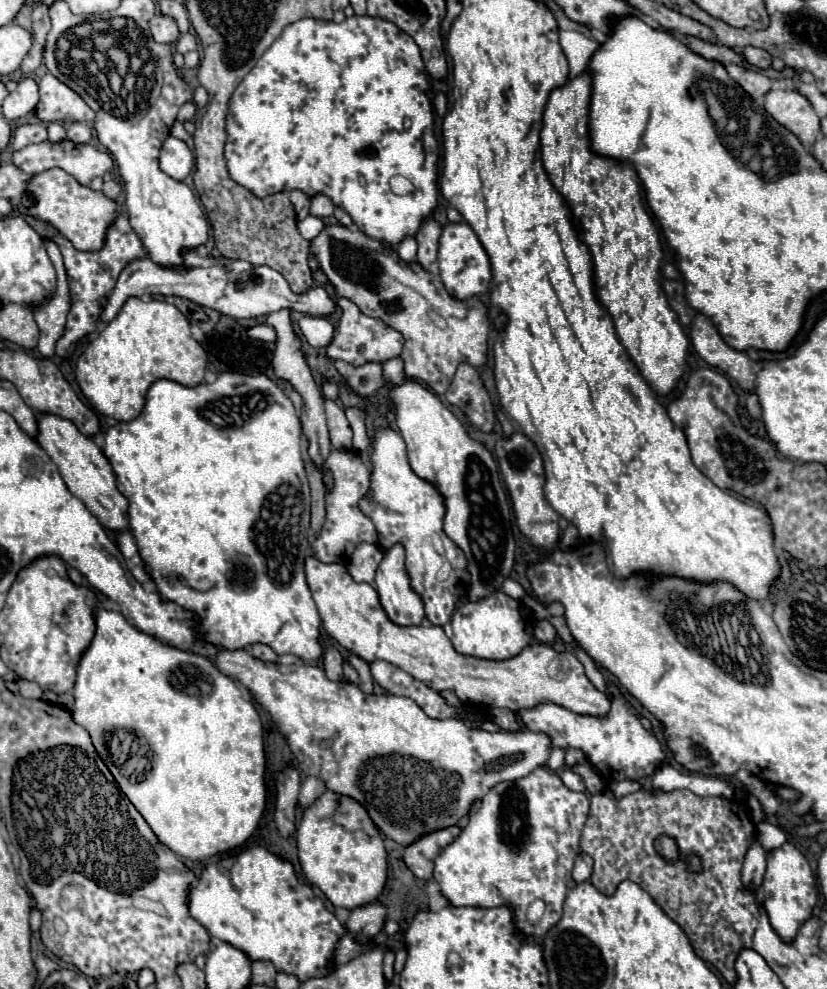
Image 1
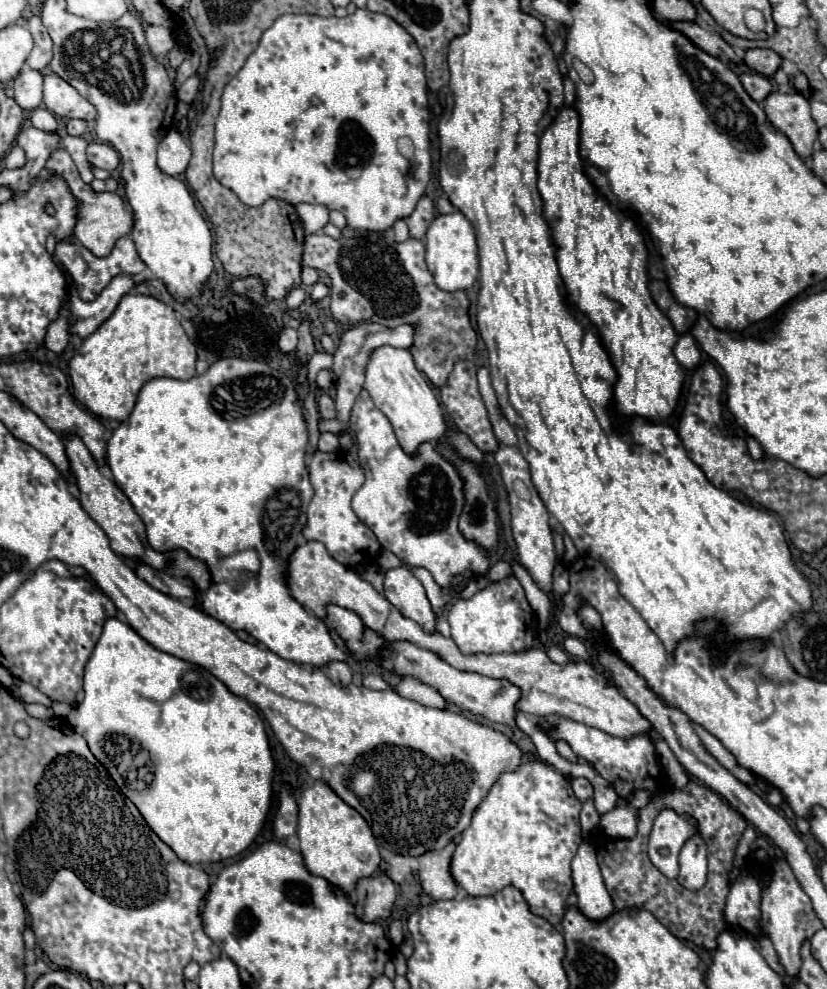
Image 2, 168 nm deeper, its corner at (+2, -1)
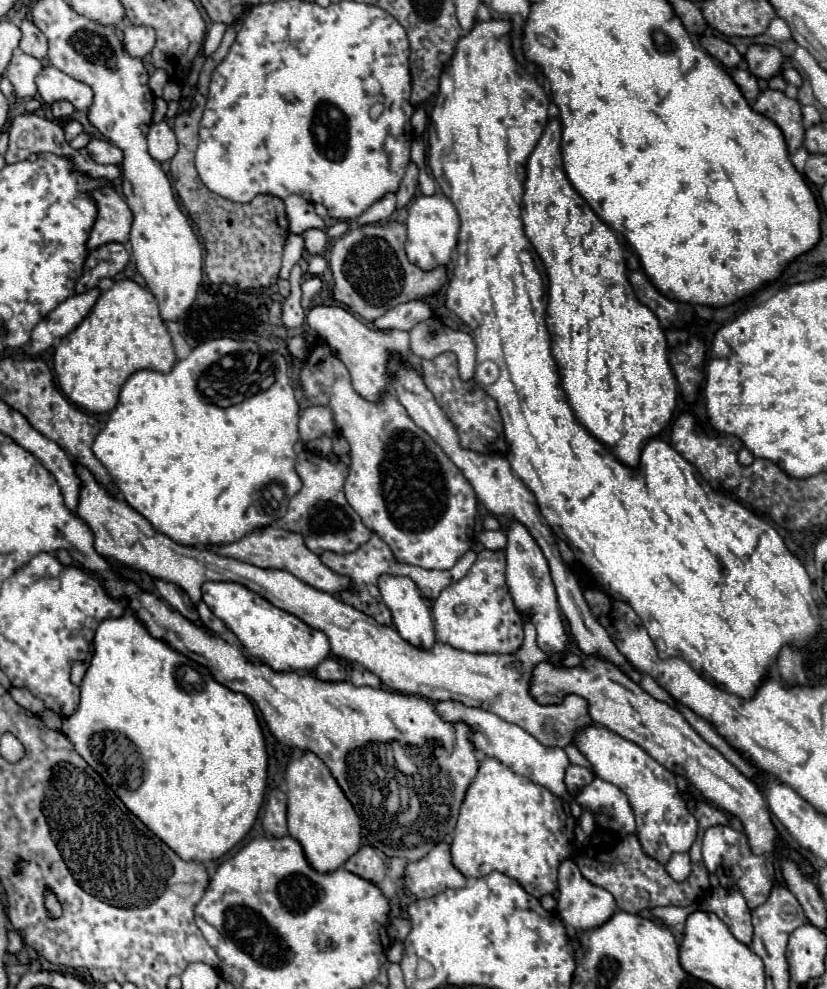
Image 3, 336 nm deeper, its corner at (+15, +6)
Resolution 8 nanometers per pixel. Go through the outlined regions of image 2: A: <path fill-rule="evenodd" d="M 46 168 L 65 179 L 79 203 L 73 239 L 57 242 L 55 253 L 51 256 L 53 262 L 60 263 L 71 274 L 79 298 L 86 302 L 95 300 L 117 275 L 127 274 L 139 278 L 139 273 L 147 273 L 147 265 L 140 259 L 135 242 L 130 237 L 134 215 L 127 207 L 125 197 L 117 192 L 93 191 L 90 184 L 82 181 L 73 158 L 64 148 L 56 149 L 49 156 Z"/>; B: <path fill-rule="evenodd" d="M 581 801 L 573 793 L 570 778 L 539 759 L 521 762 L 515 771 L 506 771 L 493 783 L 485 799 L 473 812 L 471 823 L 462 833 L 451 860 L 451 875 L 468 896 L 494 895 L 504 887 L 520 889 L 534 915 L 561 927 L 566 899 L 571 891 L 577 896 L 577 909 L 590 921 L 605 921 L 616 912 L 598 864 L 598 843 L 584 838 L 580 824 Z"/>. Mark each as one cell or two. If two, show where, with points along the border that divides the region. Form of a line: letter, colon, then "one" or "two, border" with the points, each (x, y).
A: two, border (129, 235), (122, 236), (104, 256), (97, 256), (73, 239)
B: two, border (584, 838), (579, 843), (569, 865), (573, 890)

